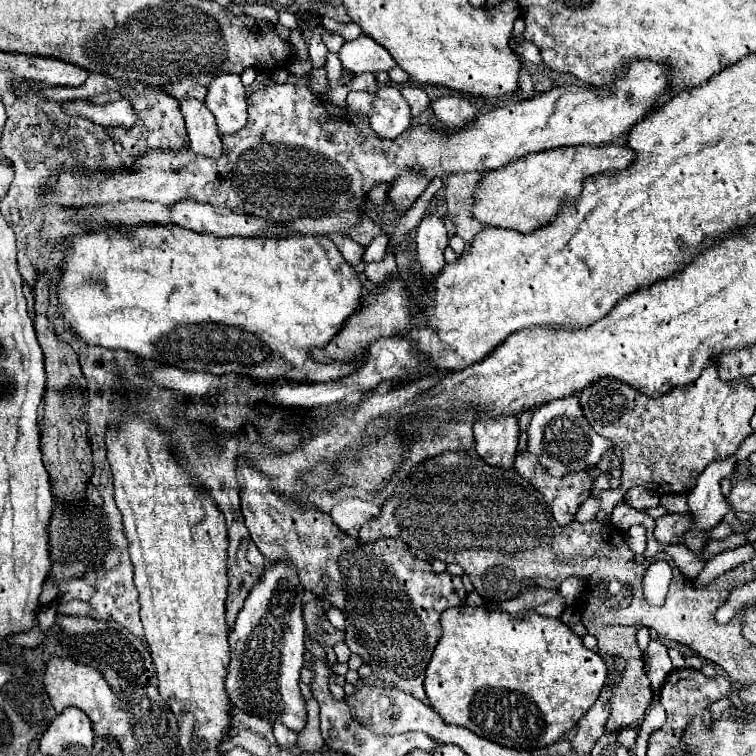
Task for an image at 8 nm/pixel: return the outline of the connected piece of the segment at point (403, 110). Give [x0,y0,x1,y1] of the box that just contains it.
[368,87,410,139]

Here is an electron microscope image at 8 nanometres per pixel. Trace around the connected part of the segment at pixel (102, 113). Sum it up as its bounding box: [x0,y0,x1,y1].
[64,99,136,129]

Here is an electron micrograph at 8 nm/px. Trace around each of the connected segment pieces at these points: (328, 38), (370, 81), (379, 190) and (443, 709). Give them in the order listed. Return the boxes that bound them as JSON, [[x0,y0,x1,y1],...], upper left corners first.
[[322,31,344,53],[350,73,378,93],[368,183,390,207],[424,605,608,749]]

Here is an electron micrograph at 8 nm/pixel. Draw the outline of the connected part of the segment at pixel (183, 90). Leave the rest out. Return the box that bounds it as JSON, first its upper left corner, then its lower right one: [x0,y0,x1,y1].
[166,81,206,101]

